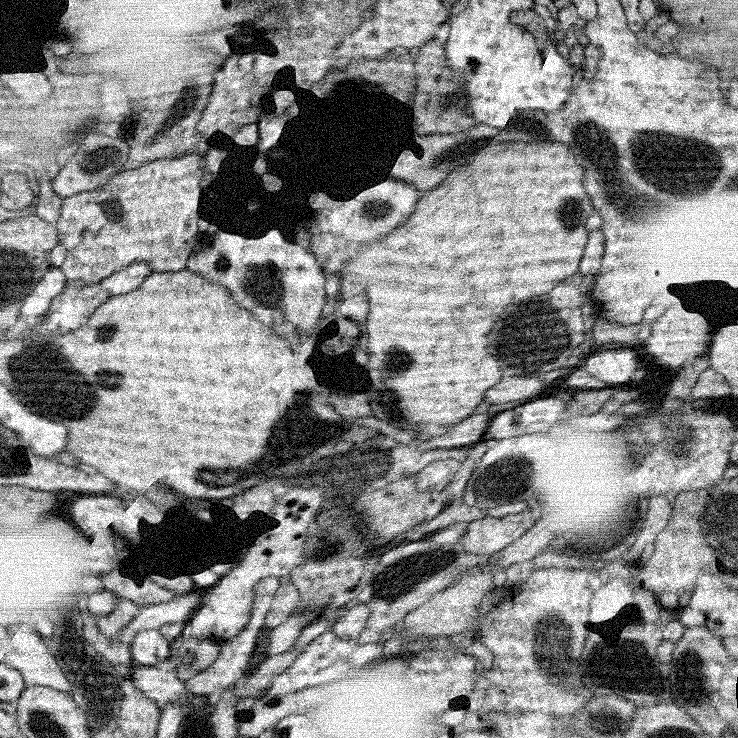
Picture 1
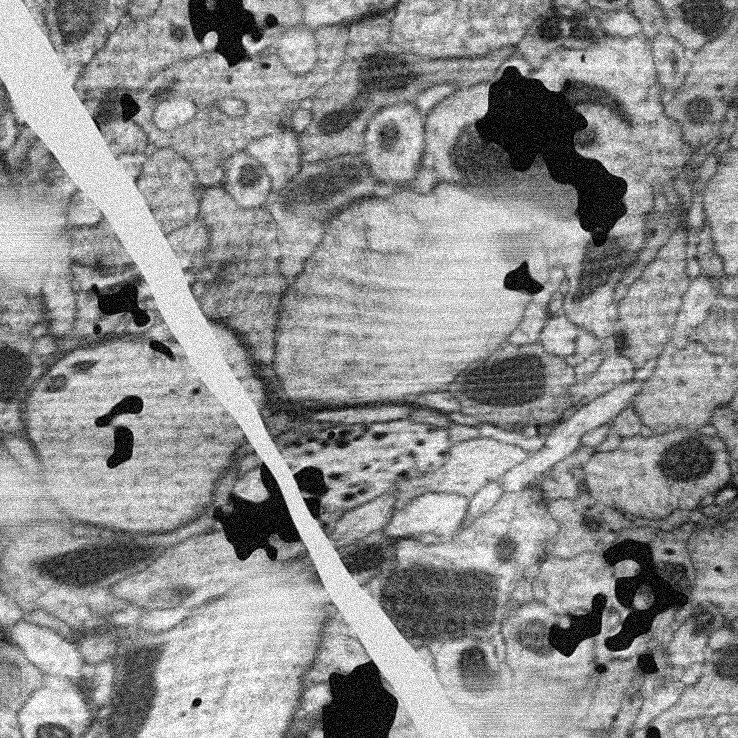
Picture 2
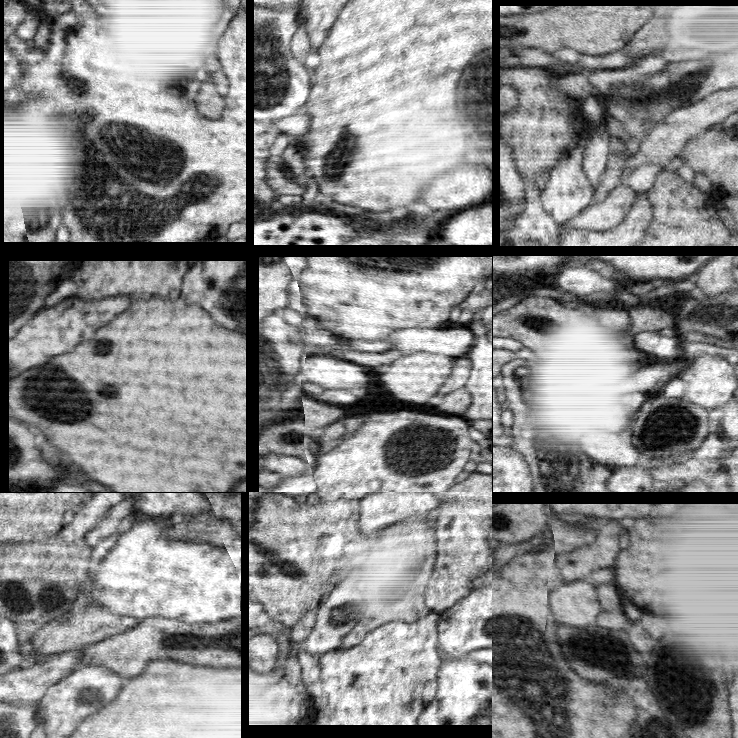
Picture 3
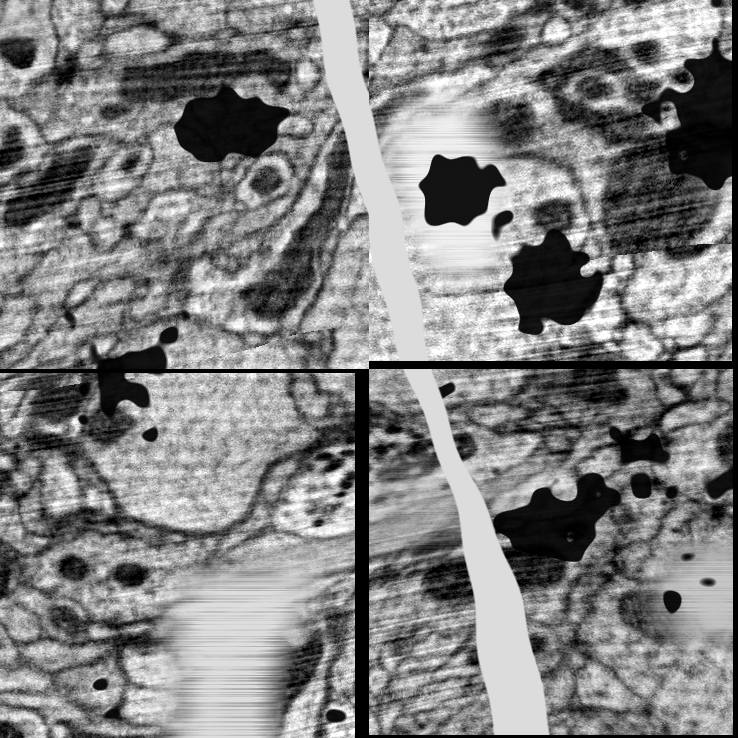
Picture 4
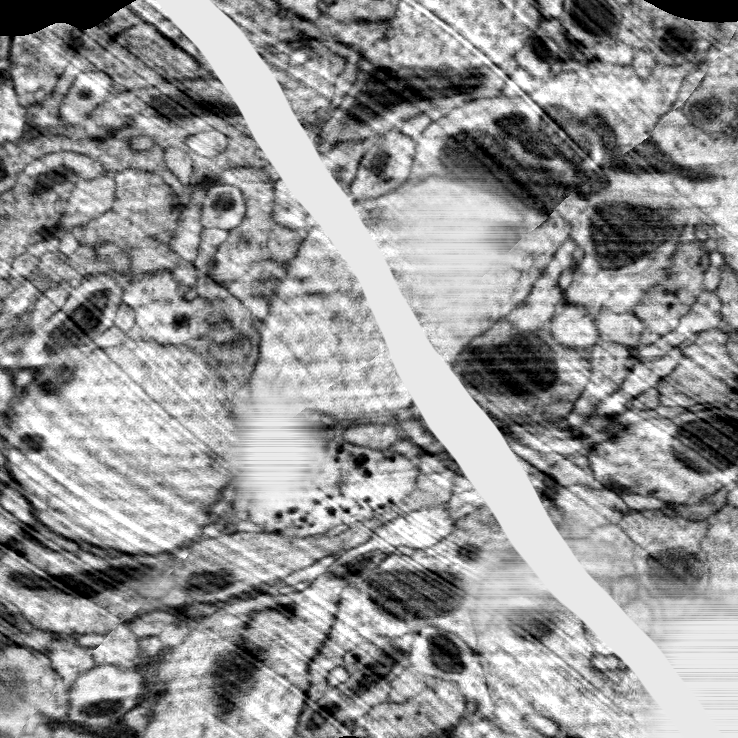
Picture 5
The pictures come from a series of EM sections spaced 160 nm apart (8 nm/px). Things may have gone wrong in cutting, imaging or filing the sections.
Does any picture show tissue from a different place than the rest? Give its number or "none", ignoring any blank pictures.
none

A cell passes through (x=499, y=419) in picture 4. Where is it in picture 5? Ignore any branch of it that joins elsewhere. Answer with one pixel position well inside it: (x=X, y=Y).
(x=367, y=436)

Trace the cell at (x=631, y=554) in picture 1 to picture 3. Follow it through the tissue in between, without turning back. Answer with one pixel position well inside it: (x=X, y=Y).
(x=576, y=565)

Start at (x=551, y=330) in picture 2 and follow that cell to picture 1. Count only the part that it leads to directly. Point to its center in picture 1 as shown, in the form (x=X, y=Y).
(x=618, y=366)

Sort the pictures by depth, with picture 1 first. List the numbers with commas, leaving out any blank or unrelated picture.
1, 3, 4, 5, 2

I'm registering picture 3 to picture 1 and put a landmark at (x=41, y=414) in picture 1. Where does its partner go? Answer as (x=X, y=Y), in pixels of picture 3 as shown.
(x=47, y=417)

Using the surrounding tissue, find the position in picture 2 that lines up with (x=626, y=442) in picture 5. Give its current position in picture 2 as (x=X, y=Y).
(x=609, y=453)

